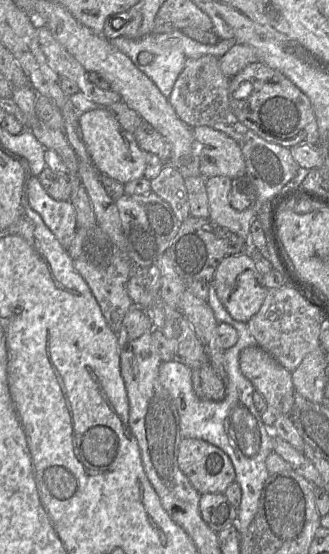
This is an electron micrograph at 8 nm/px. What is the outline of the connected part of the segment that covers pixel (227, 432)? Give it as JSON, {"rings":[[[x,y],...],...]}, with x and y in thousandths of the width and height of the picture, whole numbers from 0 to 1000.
{"rings":[[[638,511],[629,545],[663,583],[699,585],[723,599],[720,619],[705,628],[684,632],[681,637],[681,661],[693,681],[684,718],[675,724],[638,724],[602,718],[584,697],[584,666],[529,650],[489,655],[483,664],[483,681],[489,693],[517,711],[541,740],[553,791],[593,791],[629,796],[632,800],[675,810],[702,829],[714,847],[714,870],[726,874],[736,886],[733,906],[720,919],[720,933],[708,948],[720,953],[726,964],[736,966],[781,924],[802,870],[821,856],[809,843],[809,827],[830,814],[833,785],[824,774],[802,765],[793,747],[769,727],[769,709],[775,706],[769,693],[739,677],[726,661],[726,643],[733,634],[751,626],[778,625],[781,619],[775,610],[757,599],[751,583],[723,581],[699,570],[666,542],[650,516],[638,514]]]}

